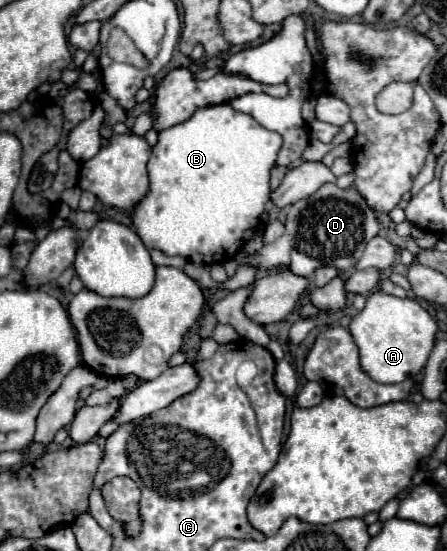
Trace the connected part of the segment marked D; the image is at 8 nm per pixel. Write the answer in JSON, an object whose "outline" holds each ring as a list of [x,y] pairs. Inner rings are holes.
{"outline":[[[326,184],[326,186],[318,188],[312,196],[302,198],[290,206],[288,216],[286,216],[286,232],[276,242],[266,244],[264,260],[268,260],[268,268],[286,266],[286,268],[290,268],[302,276],[310,276],[314,270],[318,270],[322,266],[334,266],[338,270],[350,270],[362,258],[366,244],[378,234],[378,230],[380,230],[380,224],[376,220],[374,210],[368,206],[366,198],[354,186],[342,190],[336,184]]]}

